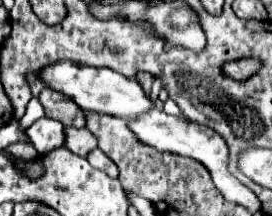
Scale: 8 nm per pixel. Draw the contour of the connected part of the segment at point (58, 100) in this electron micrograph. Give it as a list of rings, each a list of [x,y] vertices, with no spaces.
[[[48,87],[42,89],[38,95],[46,117],[60,121],[62,125],[74,125],[84,127],[84,111],[74,107],[72,99],[66,99],[66,95],[58,95],[58,91],[50,91]]]

